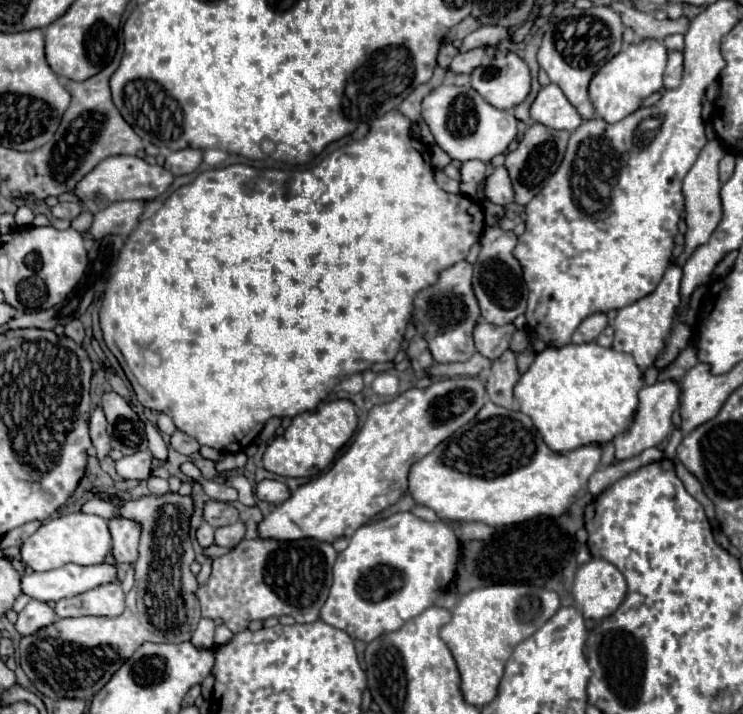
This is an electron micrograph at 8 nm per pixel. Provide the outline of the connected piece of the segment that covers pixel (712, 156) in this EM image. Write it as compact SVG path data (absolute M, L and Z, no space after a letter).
M712 139L704 145L698 161L692 165L692 169L688 171L688 175L684 177L684 187L682 187L682 193L686 197L686 225L688 225L688 231L686 231L686 249L684 253L680 255L675 263L682 267L684 261L688 259L688 255L702 243L708 243L710 235L714 233L714 229L718 227L720 219L722 219L722 203L720 203L720 179L718 179L718 161L726 155L722 143L718 139Z

